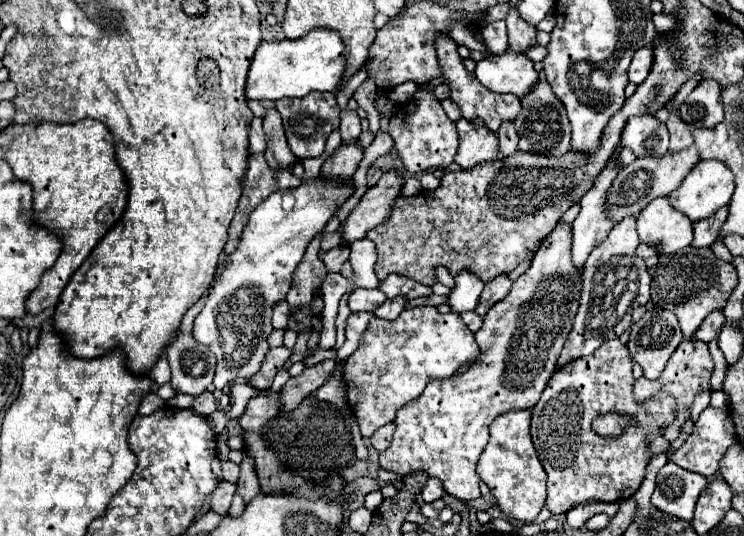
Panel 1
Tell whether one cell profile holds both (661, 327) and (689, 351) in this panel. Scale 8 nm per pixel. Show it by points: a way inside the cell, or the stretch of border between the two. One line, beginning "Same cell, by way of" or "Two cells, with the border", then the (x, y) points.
Two cells, with the border (644, 376), (648, 380), (657, 380), (662, 375), (668, 360), (676, 351), (676, 348), (679, 348), (680, 342), (685, 339)

